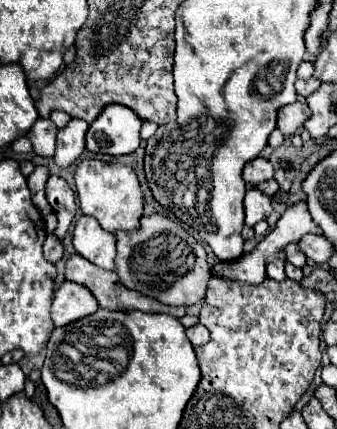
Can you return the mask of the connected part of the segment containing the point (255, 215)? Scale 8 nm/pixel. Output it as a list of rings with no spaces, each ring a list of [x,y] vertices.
[[[250,188],[244,198],[244,210],[246,210],[246,226],[254,226],[270,216],[272,204],[270,198],[264,196],[258,188]]]

